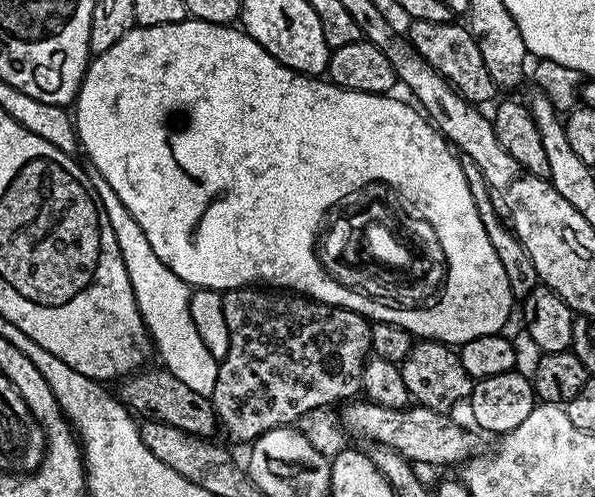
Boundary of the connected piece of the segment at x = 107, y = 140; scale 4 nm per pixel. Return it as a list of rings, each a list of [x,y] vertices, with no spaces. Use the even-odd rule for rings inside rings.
[[[187,19],[180,23],[132,28],[128,35],[124,35],[124,39],[120,39],[120,43],[97,54],[86,66],[86,74],[72,109],[72,118],[81,152],[84,151],[90,156],[90,161],[94,164],[93,172],[108,179],[108,187],[112,187],[112,191],[120,195],[120,203],[124,203],[136,223],[140,223],[144,235],[148,235],[148,243],[152,243],[152,251],[156,251],[158,258],[187,285],[199,289],[225,291],[241,289],[247,283],[261,283],[266,287],[281,287],[283,290],[305,295],[326,305],[338,305],[342,309],[369,314],[372,307],[359,293],[338,289],[338,285],[334,285],[334,281],[330,281],[330,277],[326,277],[326,273],[322,273],[322,269],[314,265],[314,257],[310,257],[310,233],[314,233],[314,221],[318,221],[318,213],[322,213],[323,207],[334,197],[342,197],[342,193],[355,191],[362,182],[369,182],[373,178],[394,182],[394,185],[399,185],[405,191],[406,197],[410,197],[410,202],[429,218],[435,234],[440,235],[440,243],[444,246],[446,256],[446,276],[440,296],[431,304],[430,309],[417,317],[417,326],[413,326],[412,332],[418,339],[445,341],[451,347],[461,347],[466,341],[476,339],[480,335],[492,335],[505,330],[512,304],[510,288],[504,275],[504,267],[500,267],[500,259],[496,259],[496,251],[492,251],[492,243],[488,243],[486,228],[476,211],[468,179],[464,179],[459,154],[451,148],[433,124],[413,104],[410,105],[397,101],[394,95],[348,91],[339,85],[333,85],[329,79],[308,77],[305,73],[292,71],[284,67],[284,63],[268,55],[268,51],[264,51],[264,47],[260,47],[256,39],[252,39],[233,24],[217,25]]]

